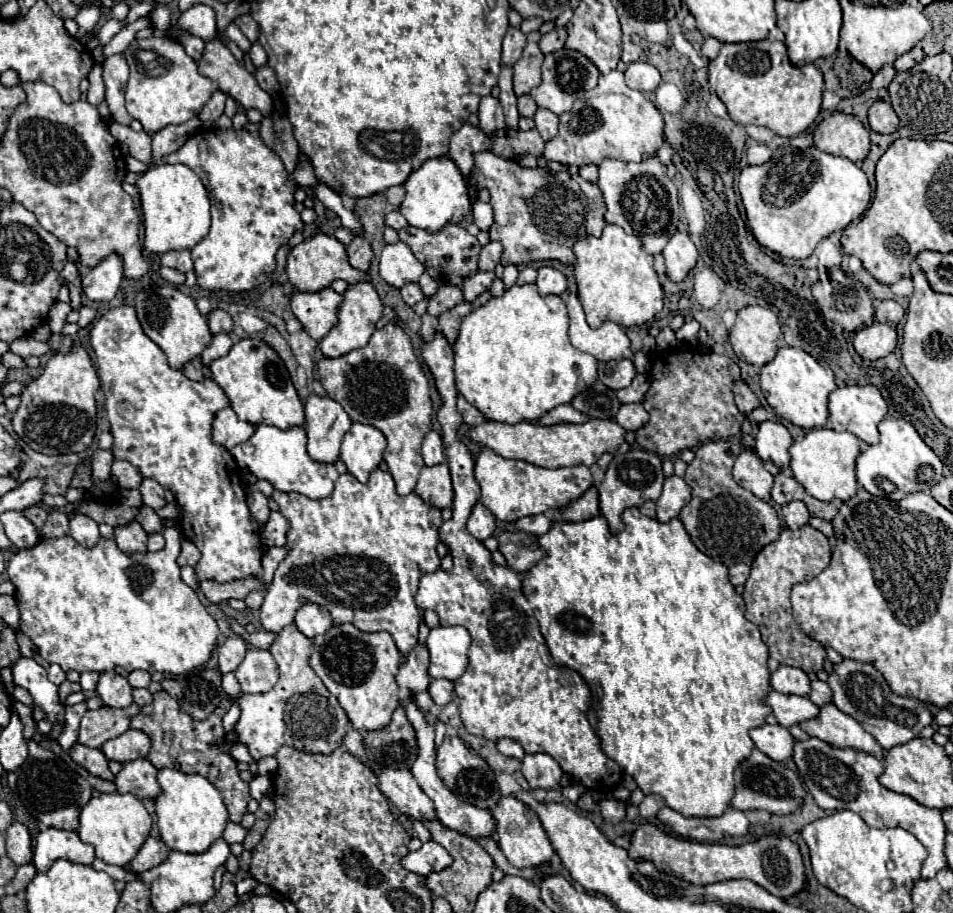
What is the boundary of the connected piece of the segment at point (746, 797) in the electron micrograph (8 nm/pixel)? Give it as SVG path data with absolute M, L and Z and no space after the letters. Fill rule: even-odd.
M756 748L734 770L734 784L736 784L736 792L734 792L734 798L730 804L742 812L766 810L770 814L790 814L792 810L796 810L802 804L802 798L806 794L802 788L802 780L798 778L798 774L794 770L782 766L780 762L770 760L766 754L762 754Z

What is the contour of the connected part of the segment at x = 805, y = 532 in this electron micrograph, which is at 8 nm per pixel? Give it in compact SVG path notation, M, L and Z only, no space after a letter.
M806 524L798 528L798 532L784 528L778 540L764 546L752 562L752 574L748 576L742 594L746 602L746 618L758 626L770 656L776 658L780 664L796 666L804 672L822 670L822 662L826 658L824 646L808 638L796 624L790 608L790 588L796 582L806 582L818 576L830 564L830 554L832 550L828 538L820 530Z

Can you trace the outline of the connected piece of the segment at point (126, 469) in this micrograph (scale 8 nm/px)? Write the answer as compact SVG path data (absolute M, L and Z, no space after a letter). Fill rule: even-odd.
M114 460L112 476L118 480L120 488L138 488L142 482L140 472L130 462L124 462L124 460Z

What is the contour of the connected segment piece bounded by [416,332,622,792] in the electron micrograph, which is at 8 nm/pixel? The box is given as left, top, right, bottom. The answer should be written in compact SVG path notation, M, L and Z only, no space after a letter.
M434 332L422 346L422 358L434 376L442 400L436 420L442 426L444 454L454 484L454 514L440 526L440 540L450 546L454 566L452 570L424 574L416 592L416 604L422 610L436 610L442 626L460 624L472 636L468 670L454 682L456 696L460 698L458 708L462 724L474 736L484 736L494 742L498 738L512 738L520 742L528 754L546 752L560 764L564 774L576 778L586 788L610 792L620 784L622 770L602 752L600 736L588 722L588 684L572 668L556 666L550 660L534 610L522 594L520 576L506 566L494 564L484 544L466 530L468 514L480 498L480 486L474 478L472 454L458 436L464 420L456 410L458 390L452 370L452 346L440 332Z

